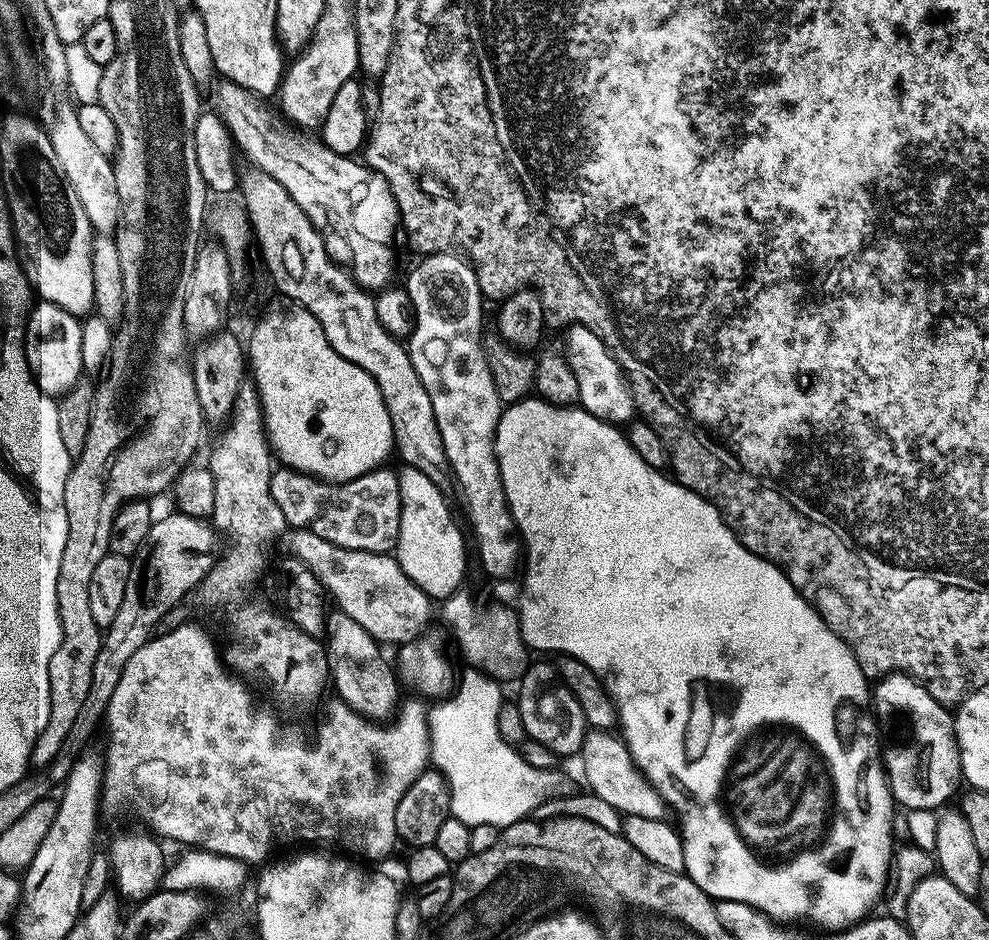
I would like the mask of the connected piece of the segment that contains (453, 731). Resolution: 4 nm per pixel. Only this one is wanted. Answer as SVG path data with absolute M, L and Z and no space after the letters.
M479 667L465 668L451 695L427 709L430 760L447 780L450 792L456 793L456 811L450 814L451 819L469 826L489 824L507 830L539 804L573 795L574 788L560 770L530 766L504 741L496 721L501 685Z

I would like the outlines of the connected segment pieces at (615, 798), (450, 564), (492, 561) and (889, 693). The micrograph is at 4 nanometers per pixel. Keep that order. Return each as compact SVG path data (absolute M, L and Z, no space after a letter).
M589 729L585 733L578 760L582 762L582 772L590 786L589 791L609 803L622 816L663 819L666 814L664 800L641 775L623 739L612 735L614 734L607 729Z
M401 465L399 480L399 538L394 555L402 570L429 599L442 602L459 588L466 570L464 536L454 522L444 498L445 493L416 467Z
M434 252L425 255L421 260L424 261L409 274L408 284L406 283L406 291L409 298L412 299L412 311L414 313L412 335L407 337L406 340L408 357L414 362L414 370L418 370L418 378L422 378L422 386L426 386L426 394L430 394L430 402L434 406L434 422L438 422L438 434L442 438L442 446L444 447L444 453L448 459L448 467L458 488L460 484L461 490L464 491L464 500L468 503L468 516L472 519L472 530L476 534L476 548L480 551L480 564L484 567L486 575L493 576L494 579L500 580L503 576L508 576L515 570L516 563L518 563L519 560L521 563L522 540L518 535L516 523L512 520L512 512L508 509L508 499L504 493L502 478L500 477L500 464L496 461L496 427L500 421L502 405L498 398L498 390L494 390L494 378L490 374L490 366L488 365L487 358L484 356L482 335L480 336L480 327L484 324L485 301L480 295L476 272L473 270L471 263L469 263L463 255L453 254L452 252Z
M889 674L877 684L880 685L877 688L875 685L874 700L888 700L888 704L900 704L900 708L908 708L908 712L916 716L916 732L920 732L920 740L924 740L924 752L928 752L928 780L888 780L893 801L904 810L917 808L924 812L927 808L943 809L955 794L956 786L962 782L953 713L945 705L939 704L921 681L907 674Z

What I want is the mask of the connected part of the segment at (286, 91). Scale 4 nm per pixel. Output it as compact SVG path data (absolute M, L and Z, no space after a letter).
M329 2L322 10L322 18L318 18L318 26L314 30L311 42L293 60L296 61L287 65L280 81L279 111L285 117L290 116L288 118L301 129L319 129L326 118L326 110L330 110L330 102L334 102L334 94L338 94L342 82L357 75L360 67L356 25L352 22L351 7L347 3L344 5Z

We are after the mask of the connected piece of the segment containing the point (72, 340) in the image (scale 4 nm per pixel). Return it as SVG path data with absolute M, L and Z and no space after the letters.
M40 302L28 315L28 330L24 343L28 353L28 363L36 378L36 384L47 396L60 398L81 383L84 363L82 362L81 321L72 316L62 306Z

